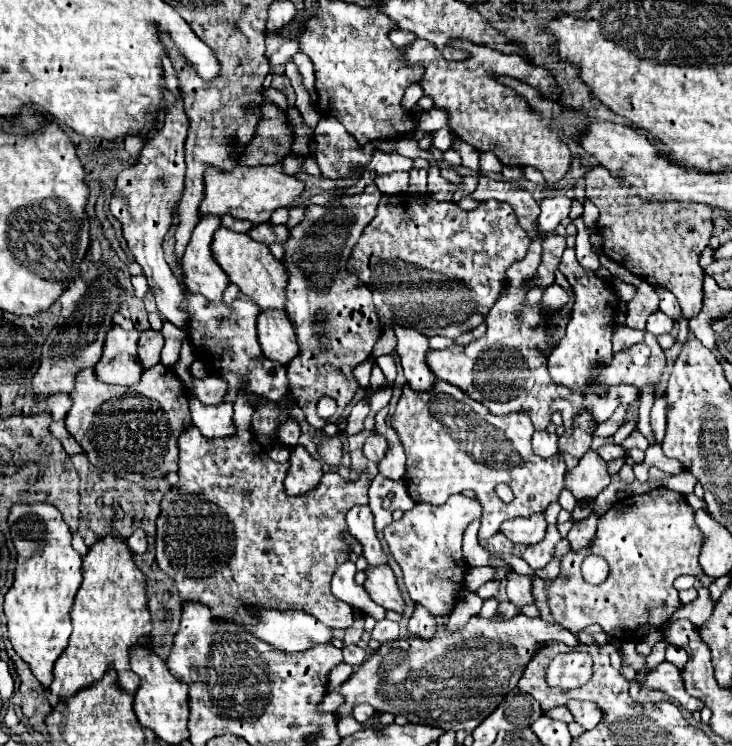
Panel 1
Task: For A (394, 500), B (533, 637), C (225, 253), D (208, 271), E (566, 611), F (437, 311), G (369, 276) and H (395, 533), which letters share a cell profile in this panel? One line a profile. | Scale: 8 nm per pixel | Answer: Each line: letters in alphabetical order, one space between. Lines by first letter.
A
B
C
D
E
F G
H

